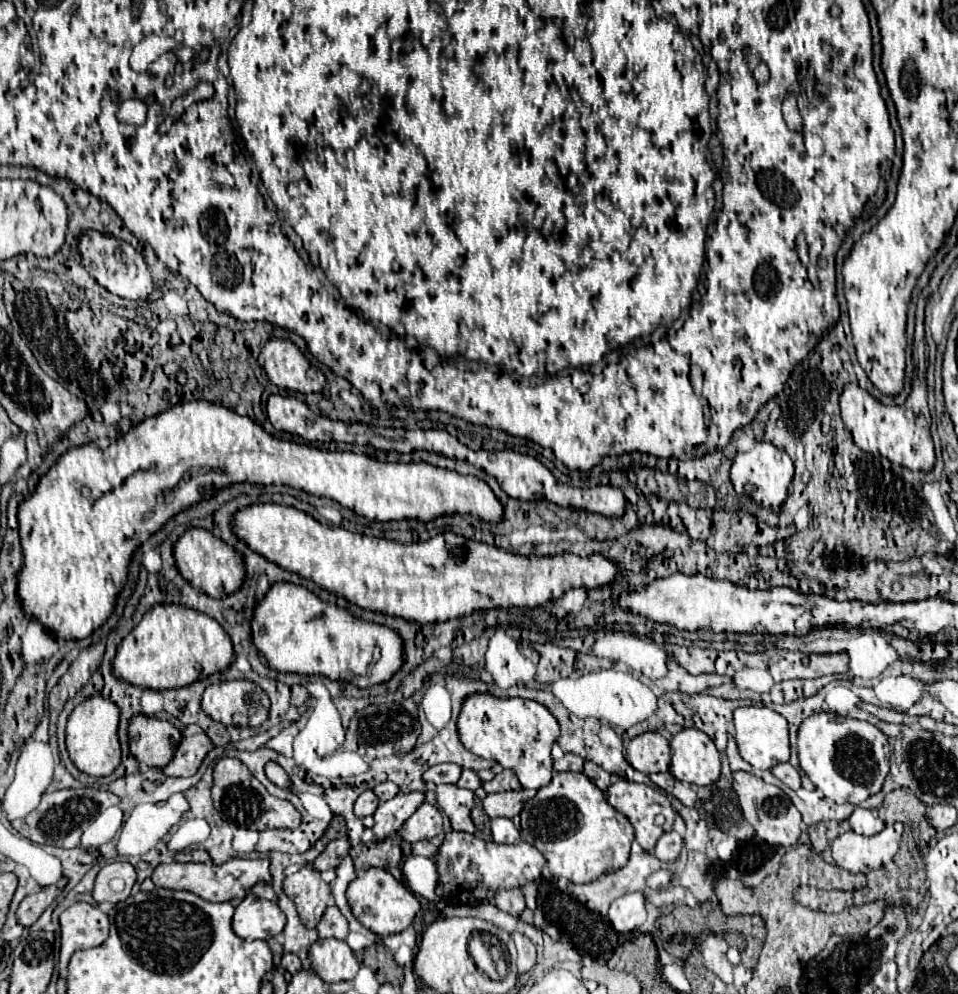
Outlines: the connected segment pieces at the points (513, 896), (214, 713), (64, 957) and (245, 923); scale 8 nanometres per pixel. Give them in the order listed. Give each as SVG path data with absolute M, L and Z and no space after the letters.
M509 889L509 891L497 891L495 895L495 905L511 915L521 915L525 909L525 897L521 889Z
M247 679L209 685L201 699L203 711L223 725L257 727L269 717L269 697Z
M75 903L63 911L59 921L61 949L58 967L59 976L65 978L68 975L67 963L75 951L99 947L107 939L109 919L101 909L89 903Z
M247 895L235 907L231 925L233 925L233 931L245 941L269 939L283 931L285 913L273 901Z

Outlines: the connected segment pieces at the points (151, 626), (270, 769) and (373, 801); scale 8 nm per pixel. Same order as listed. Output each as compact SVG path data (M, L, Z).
M155 605L141 623L121 641L113 659L115 677L143 689L177 689L205 679L211 673L227 671L233 663L233 643L221 625L205 613L185 605Z
M267 763L267 765L265 765L265 775L267 775L269 781L273 781L273 783L279 785L279 787L289 787L289 785L291 785L287 773L285 773L277 763Z
M365 791L365 793L361 793L361 795L357 797L357 801L355 801L355 815L357 815L359 819L363 819L363 817L367 817L367 815L373 815L375 809L377 809L377 805L379 805L379 801L377 801L375 793L373 793L373 791Z

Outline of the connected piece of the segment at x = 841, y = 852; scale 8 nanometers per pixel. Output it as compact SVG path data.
M901 823L885 827L881 833L865 837L855 831L843 831L831 843L831 855L835 865L849 873L869 873L883 867L893 859L903 835Z

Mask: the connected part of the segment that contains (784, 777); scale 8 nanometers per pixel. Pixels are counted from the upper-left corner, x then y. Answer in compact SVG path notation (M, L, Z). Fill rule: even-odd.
M779 763L779 765L775 765L775 767L771 769L771 773L773 773L777 779L781 779L787 787L791 787L793 791L797 791L797 789L801 787L801 777L799 777L797 769L795 769L791 763Z

